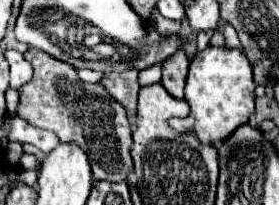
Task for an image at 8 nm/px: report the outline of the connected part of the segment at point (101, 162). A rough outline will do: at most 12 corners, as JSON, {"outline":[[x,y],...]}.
{"outline":[[38,49],[18,117],[88,155],[94,179],[126,181],[126,109]]}

